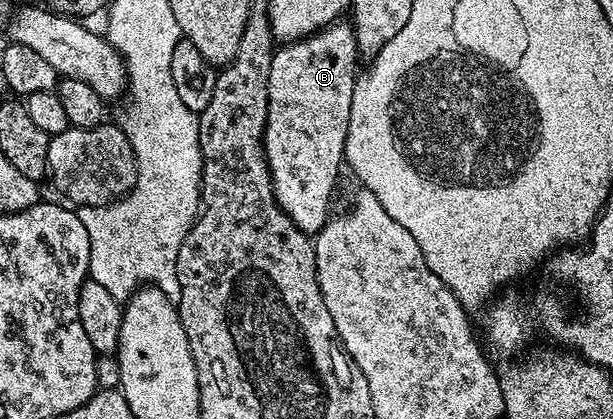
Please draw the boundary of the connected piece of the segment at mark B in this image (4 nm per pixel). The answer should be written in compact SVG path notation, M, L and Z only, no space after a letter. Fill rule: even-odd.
M348 22L330 24L312 36L277 47L272 54L264 157L278 206L309 234L319 232L333 211L332 191L340 164L342 168L345 163L350 106L358 79L356 60L356 36Z

